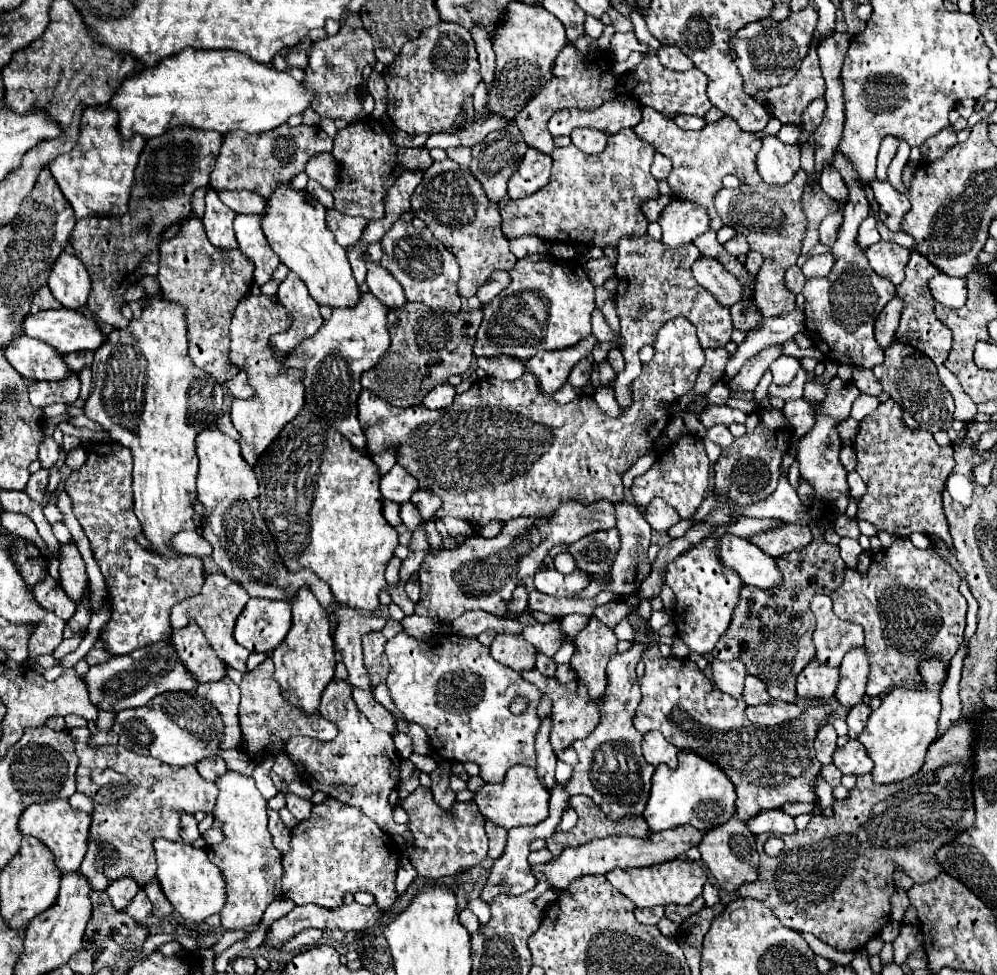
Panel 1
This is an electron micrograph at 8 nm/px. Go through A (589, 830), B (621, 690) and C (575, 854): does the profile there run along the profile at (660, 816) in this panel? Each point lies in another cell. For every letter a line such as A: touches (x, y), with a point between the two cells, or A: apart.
A: touches (646, 824)
B: touches (649, 791)
C: touches (679, 825)

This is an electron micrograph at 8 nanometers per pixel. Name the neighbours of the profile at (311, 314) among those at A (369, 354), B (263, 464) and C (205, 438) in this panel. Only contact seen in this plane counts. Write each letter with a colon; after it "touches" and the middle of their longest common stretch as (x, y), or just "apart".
A: touches (305, 338)
B: apart
C: apart

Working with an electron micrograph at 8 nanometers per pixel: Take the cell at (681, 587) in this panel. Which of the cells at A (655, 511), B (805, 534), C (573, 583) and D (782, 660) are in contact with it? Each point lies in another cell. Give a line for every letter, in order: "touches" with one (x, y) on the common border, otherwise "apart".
A: apart
B: touches (767, 530)
C: apart
D: touches (730, 620)

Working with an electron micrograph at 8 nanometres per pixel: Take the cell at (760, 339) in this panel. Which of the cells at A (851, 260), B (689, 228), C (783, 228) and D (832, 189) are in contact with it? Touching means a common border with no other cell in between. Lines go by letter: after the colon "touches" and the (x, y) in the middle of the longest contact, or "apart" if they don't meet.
A: touches (804, 320)
B: apart
C: touches (779, 314)
D: apart

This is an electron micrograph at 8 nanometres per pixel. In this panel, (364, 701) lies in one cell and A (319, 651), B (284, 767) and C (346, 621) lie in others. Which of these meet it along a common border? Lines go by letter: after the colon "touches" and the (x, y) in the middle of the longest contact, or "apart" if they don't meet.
A: apart
B: apart
C: touches (361, 689)

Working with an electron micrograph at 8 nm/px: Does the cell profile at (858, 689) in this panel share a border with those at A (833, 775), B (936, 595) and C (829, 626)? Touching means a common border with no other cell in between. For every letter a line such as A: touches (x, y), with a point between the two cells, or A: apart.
A: apart
B: touches (868, 669)
C: touches (847, 651)

